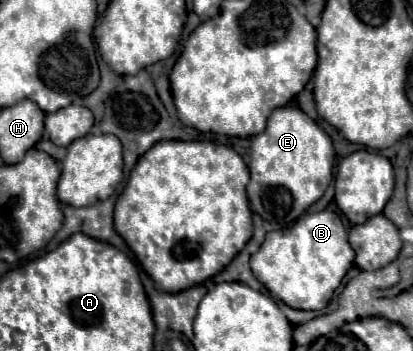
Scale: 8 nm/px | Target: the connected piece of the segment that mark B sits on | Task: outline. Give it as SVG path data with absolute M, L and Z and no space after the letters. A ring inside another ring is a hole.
M335 211L305 213L291 229L267 233L261 249L251 255L253 275L285 305L303 311L327 307L345 273L351 269L355 251L347 241L347 229Z

